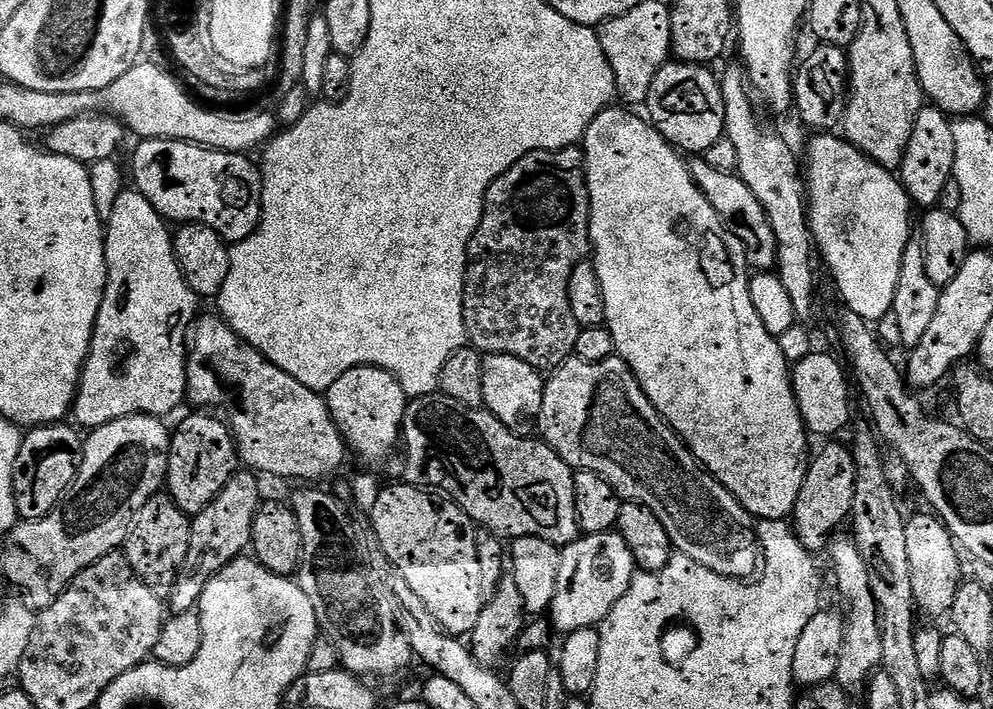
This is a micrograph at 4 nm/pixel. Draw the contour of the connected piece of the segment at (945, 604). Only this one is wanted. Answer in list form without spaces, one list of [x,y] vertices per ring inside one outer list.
[[[923,510],[906,520],[906,555],[910,561],[910,586],[914,590],[917,609],[928,616],[947,617],[954,606],[954,594],[962,583],[960,576],[961,549],[943,520]]]

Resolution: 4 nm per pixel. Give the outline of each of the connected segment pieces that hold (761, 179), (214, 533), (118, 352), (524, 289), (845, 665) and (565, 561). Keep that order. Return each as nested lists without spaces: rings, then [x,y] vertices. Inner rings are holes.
[[[743,67],[726,69],[724,76],[722,72],[719,77],[719,82],[724,103],[724,135],[730,138],[730,142],[734,142],[738,153],[736,172],[742,182],[750,186],[754,198],[762,202],[762,210],[766,210],[766,216],[770,218],[770,226],[776,238],[780,281],[790,293],[790,302],[794,302],[797,321],[808,322],[816,312],[816,272],[812,269],[814,241],[801,161],[800,164],[796,161],[791,146],[774,129],[767,128],[763,118],[756,113],[757,101]]]
[[[251,470],[237,471],[226,486],[197,516],[191,517],[192,537],[190,550],[178,570],[178,578],[172,587],[170,608],[172,612],[191,612],[199,605],[202,590],[231,560],[241,559],[249,551],[254,530],[254,518],[260,509],[262,495],[257,473]]]
[[[124,190],[114,203],[113,213],[106,219],[104,249],[108,281],[74,405],[75,423],[81,429],[100,428],[127,416],[168,418],[180,403],[185,403],[190,333],[201,311],[202,300],[186,282],[176,257],[176,241],[167,227],[169,225],[160,212],[135,190]]]
[[[579,147],[559,148],[545,152],[526,154],[506,174],[499,176],[486,190],[482,218],[478,222],[478,230],[468,243],[468,272],[464,275],[464,325],[468,331],[471,347],[480,349],[481,353],[510,354],[514,358],[522,358],[530,366],[538,370],[555,370],[575,353],[580,324],[574,318],[574,310],[570,310],[570,278],[579,264],[585,263],[592,246],[590,238],[590,194],[584,173],[584,154]]]
[[[848,538],[839,540],[837,539],[830,548],[832,568],[836,571],[836,588],[840,591],[841,598],[852,607],[852,617],[849,615],[846,620],[844,649],[840,651],[834,680],[845,690],[863,689],[870,679],[870,674],[875,673],[878,666],[882,665],[882,634],[878,623],[878,605],[869,589],[866,562],[860,560],[858,546]]]
[[[619,531],[584,534],[573,544],[563,545],[550,609],[553,629],[567,634],[603,625],[618,598],[626,594],[637,571],[636,559],[630,554],[630,546],[626,546],[626,538],[622,538]]]

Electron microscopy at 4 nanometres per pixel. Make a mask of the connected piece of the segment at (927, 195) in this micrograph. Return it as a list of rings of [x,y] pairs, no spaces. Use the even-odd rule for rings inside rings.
[[[935,106],[920,109],[914,122],[914,134],[910,134],[910,142],[906,146],[904,161],[898,169],[898,179],[908,191],[908,198],[913,205],[921,209],[931,210],[939,205],[942,189],[952,179],[954,170],[954,130],[952,120]]]

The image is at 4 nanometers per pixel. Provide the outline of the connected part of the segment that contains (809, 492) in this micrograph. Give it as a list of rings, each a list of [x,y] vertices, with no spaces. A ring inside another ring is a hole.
[[[828,442],[820,453],[813,455],[808,461],[808,469],[806,470],[806,478],[802,482],[802,490],[798,490],[798,502],[794,506],[790,523],[796,530],[796,536],[802,542],[802,546],[806,546],[806,550],[813,554],[819,554],[820,551],[829,547],[830,541],[837,535],[836,531],[840,528],[840,523],[847,521],[852,515],[852,507],[854,506],[854,458],[852,457],[852,449],[847,443],[832,444],[836,442]]]

